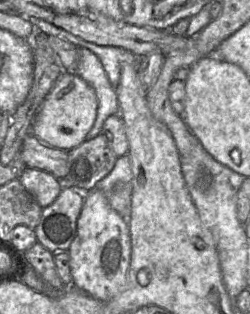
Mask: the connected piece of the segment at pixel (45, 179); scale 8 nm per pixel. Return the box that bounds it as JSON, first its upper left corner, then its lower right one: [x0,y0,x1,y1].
[18,168,61,208]

